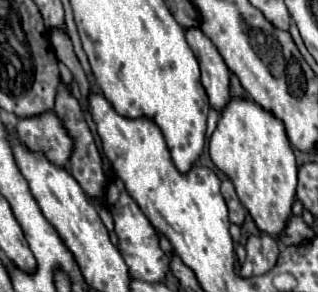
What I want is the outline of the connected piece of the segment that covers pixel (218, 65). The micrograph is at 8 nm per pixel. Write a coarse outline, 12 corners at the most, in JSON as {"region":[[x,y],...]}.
{"region":[[185,29],[213,109],[229,101],[229,69],[201,29]]}

